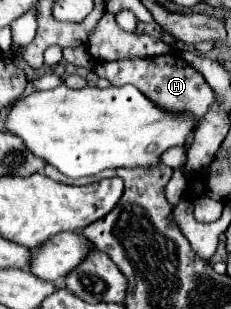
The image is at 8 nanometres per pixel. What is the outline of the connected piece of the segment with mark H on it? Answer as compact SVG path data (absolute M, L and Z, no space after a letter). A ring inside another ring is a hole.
M160 55L160 57L148 57L148 59L120 59L110 63L98 63L94 67L98 77L108 79L112 85L134 85L138 87L148 99L158 103L164 109L170 111L192 111L196 115L196 121L204 117L208 107L214 101L212 89L204 81L204 77L194 71L180 55Z

